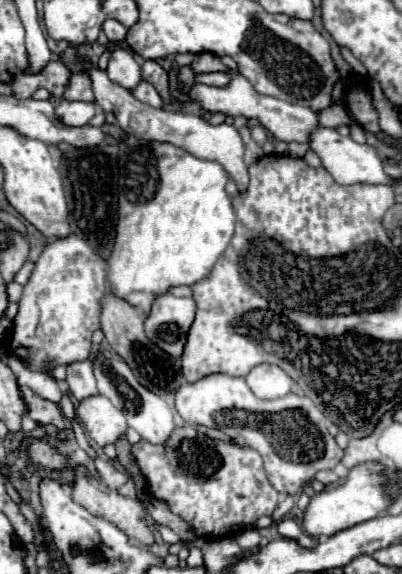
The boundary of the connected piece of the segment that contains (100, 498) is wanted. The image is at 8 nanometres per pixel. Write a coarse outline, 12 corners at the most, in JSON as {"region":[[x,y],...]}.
{"region":[[74,469],[72,499],[130,539],[152,545],[144,503]]}

